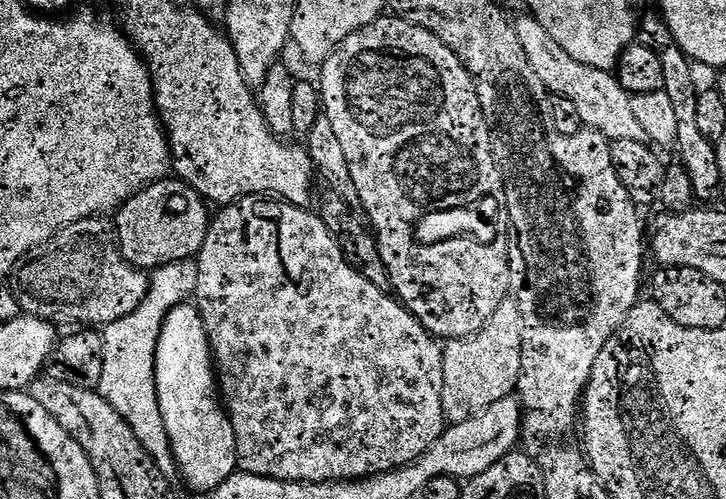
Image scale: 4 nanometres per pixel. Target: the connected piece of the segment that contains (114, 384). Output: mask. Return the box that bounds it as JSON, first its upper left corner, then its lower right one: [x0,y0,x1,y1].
[100,312,177,479]

